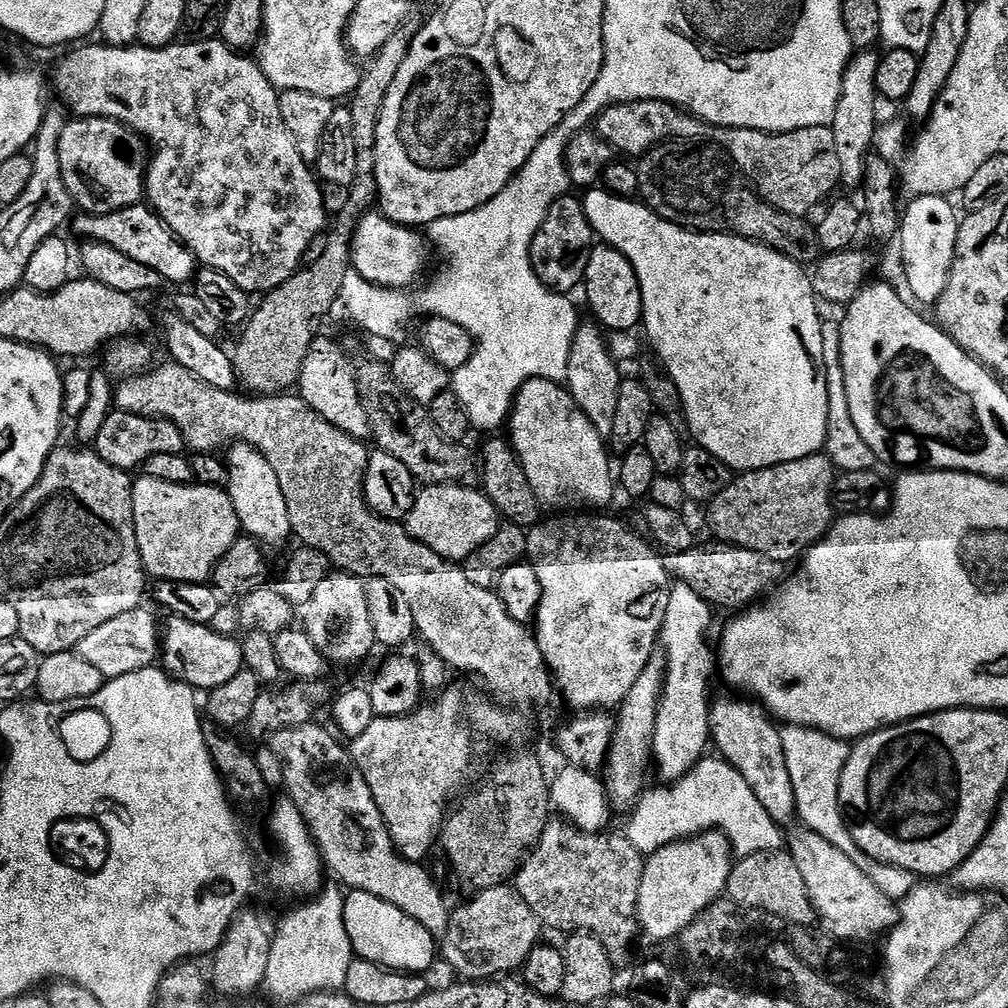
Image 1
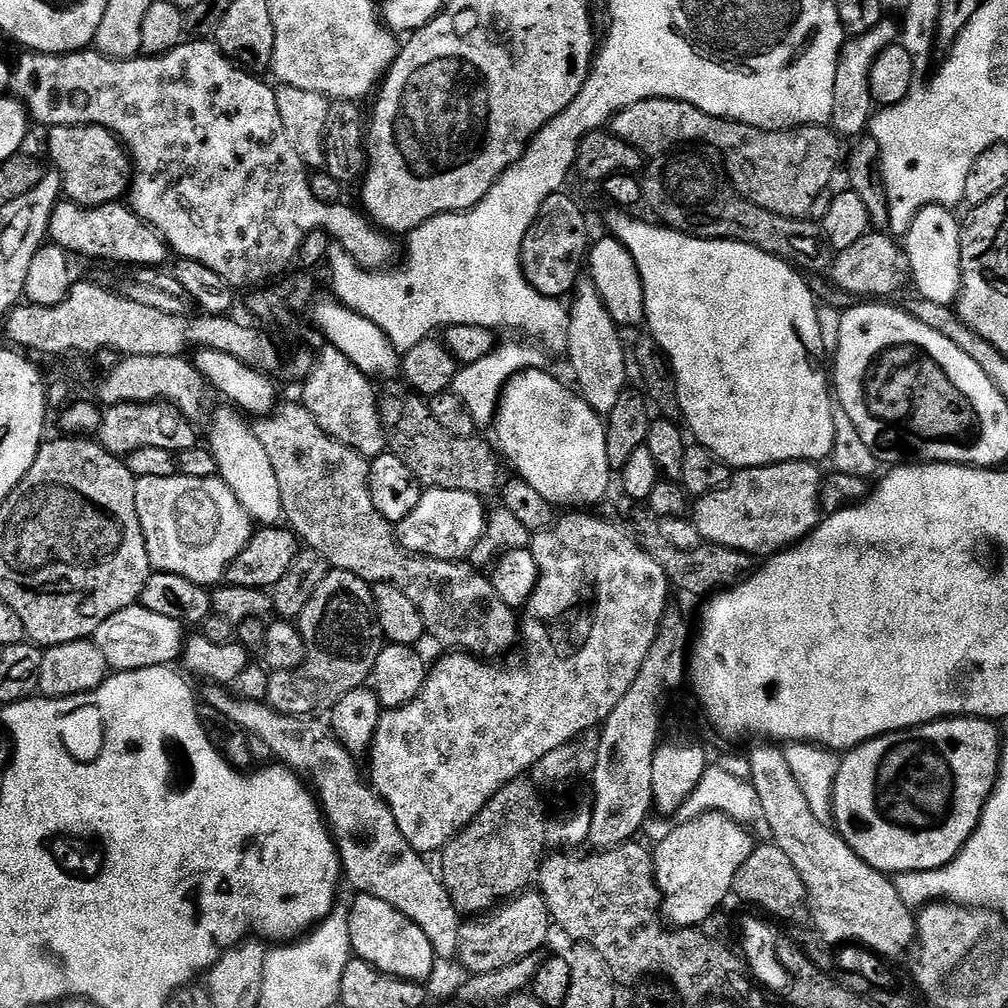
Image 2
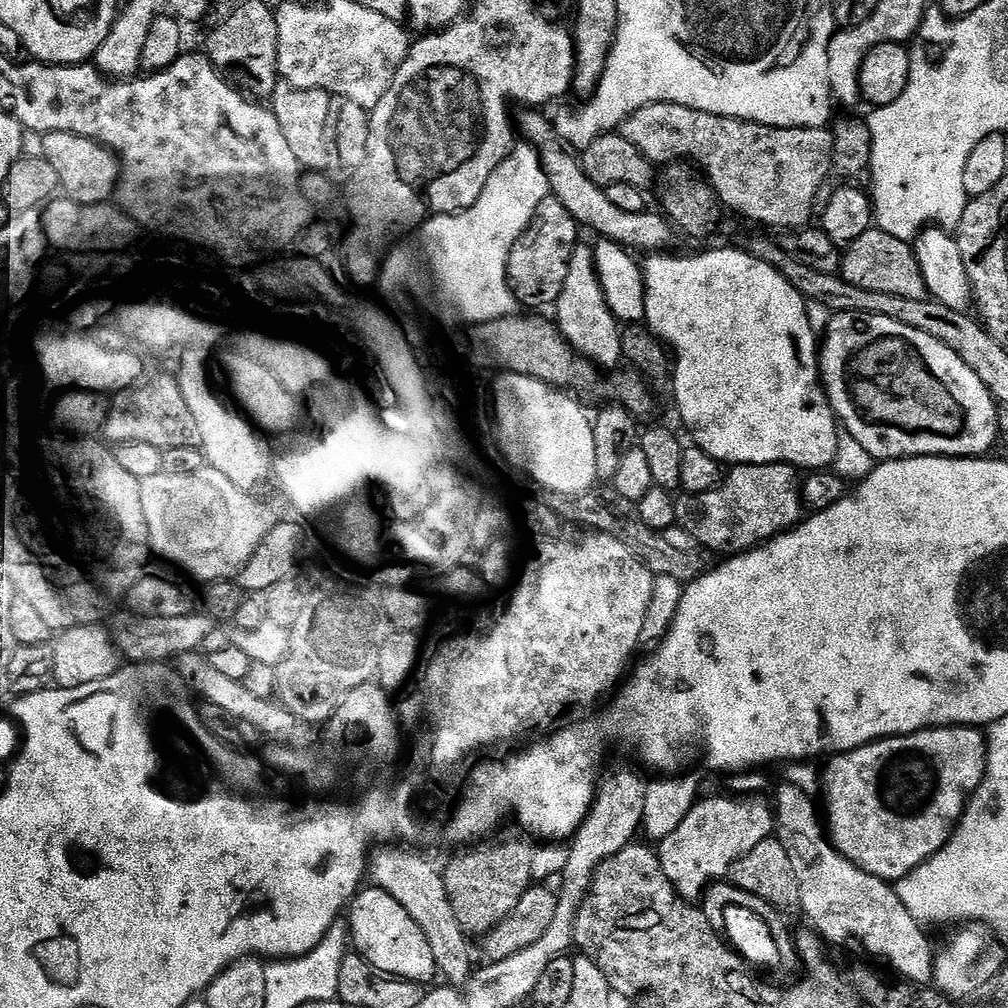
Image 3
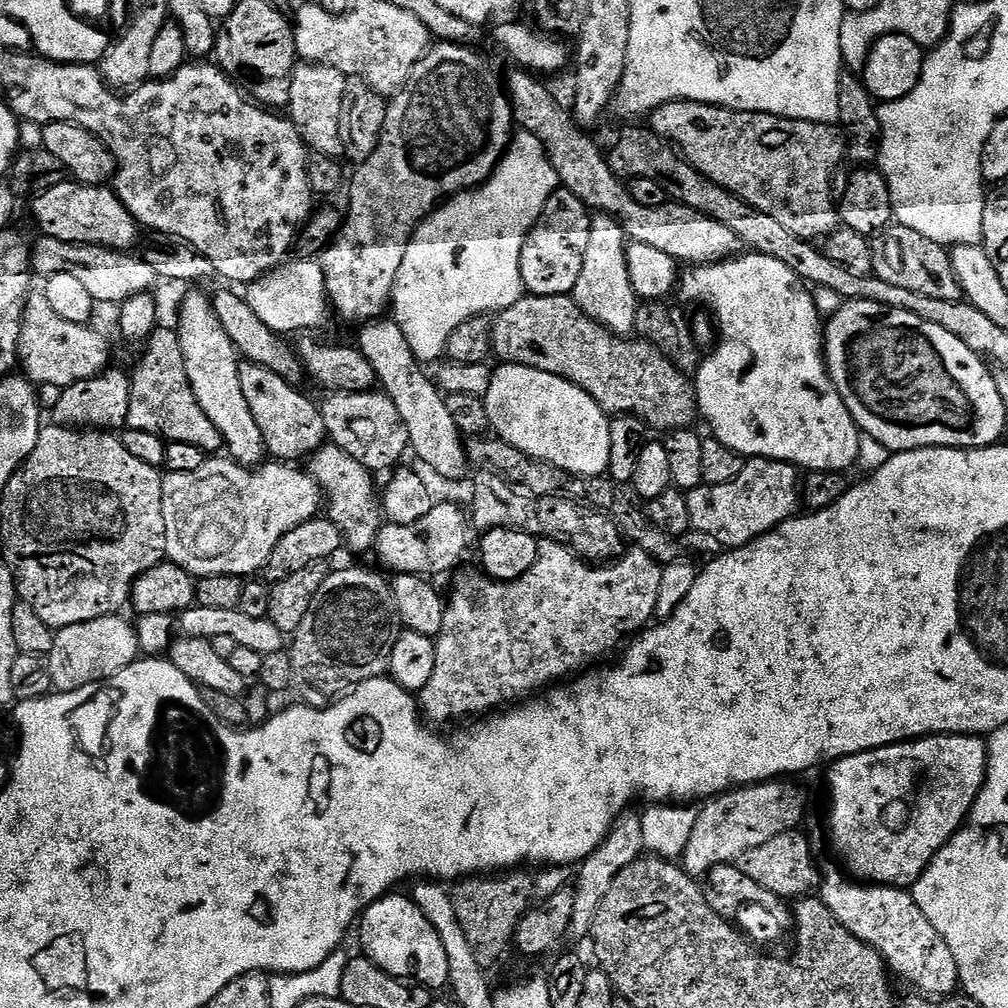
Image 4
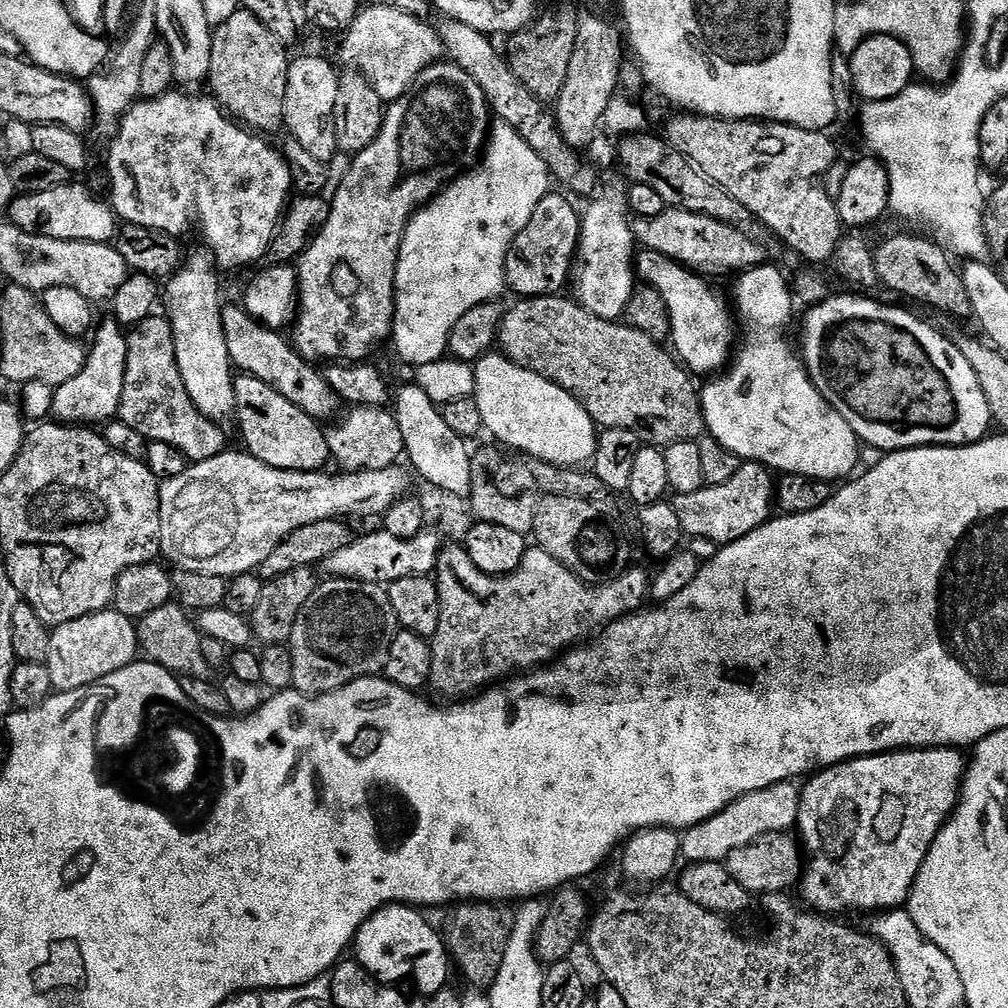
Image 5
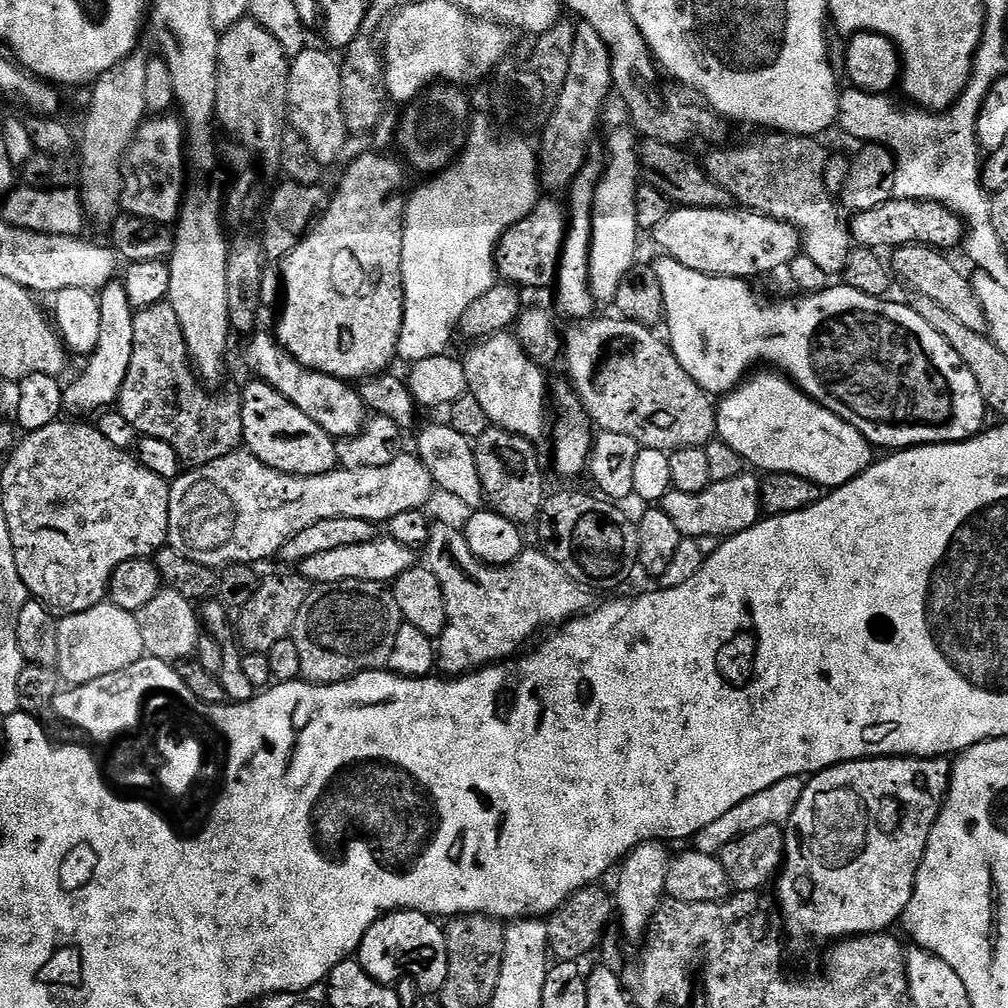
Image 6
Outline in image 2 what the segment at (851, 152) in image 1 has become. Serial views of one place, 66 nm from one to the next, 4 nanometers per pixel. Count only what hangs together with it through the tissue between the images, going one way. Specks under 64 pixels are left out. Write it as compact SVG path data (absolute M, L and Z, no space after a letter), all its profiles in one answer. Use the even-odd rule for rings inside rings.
M889 22L880 23L872 30L861 36L849 39L841 47L840 61L836 63L836 77L834 78L834 110L830 127L841 138L863 137L866 132L866 116L864 120L864 103L869 103L868 75L874 62L880 57L884 48L893 47L898 40L897 25Z

